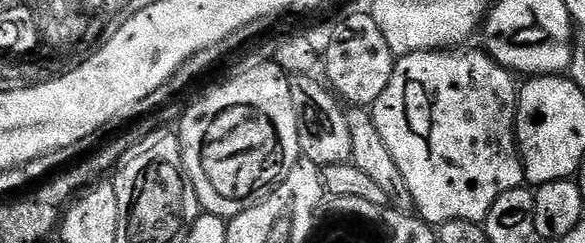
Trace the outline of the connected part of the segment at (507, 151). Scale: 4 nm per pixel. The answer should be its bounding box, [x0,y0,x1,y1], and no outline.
[370,49,525,225]

